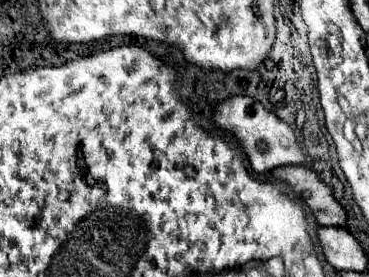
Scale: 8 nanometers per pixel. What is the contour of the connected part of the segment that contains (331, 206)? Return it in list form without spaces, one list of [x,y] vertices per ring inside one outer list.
[[[286,165],[286,167],[276,167],[272,171],[272,175],[278,177],[280,181],[286,181],[300,195],[304,195],[304,201],[312,209],[314,219],[318,221],[318,225],[346,227],[344,209],[334,199],[330,187],[324,185],[312,169],[308,169],[304,165]]]

